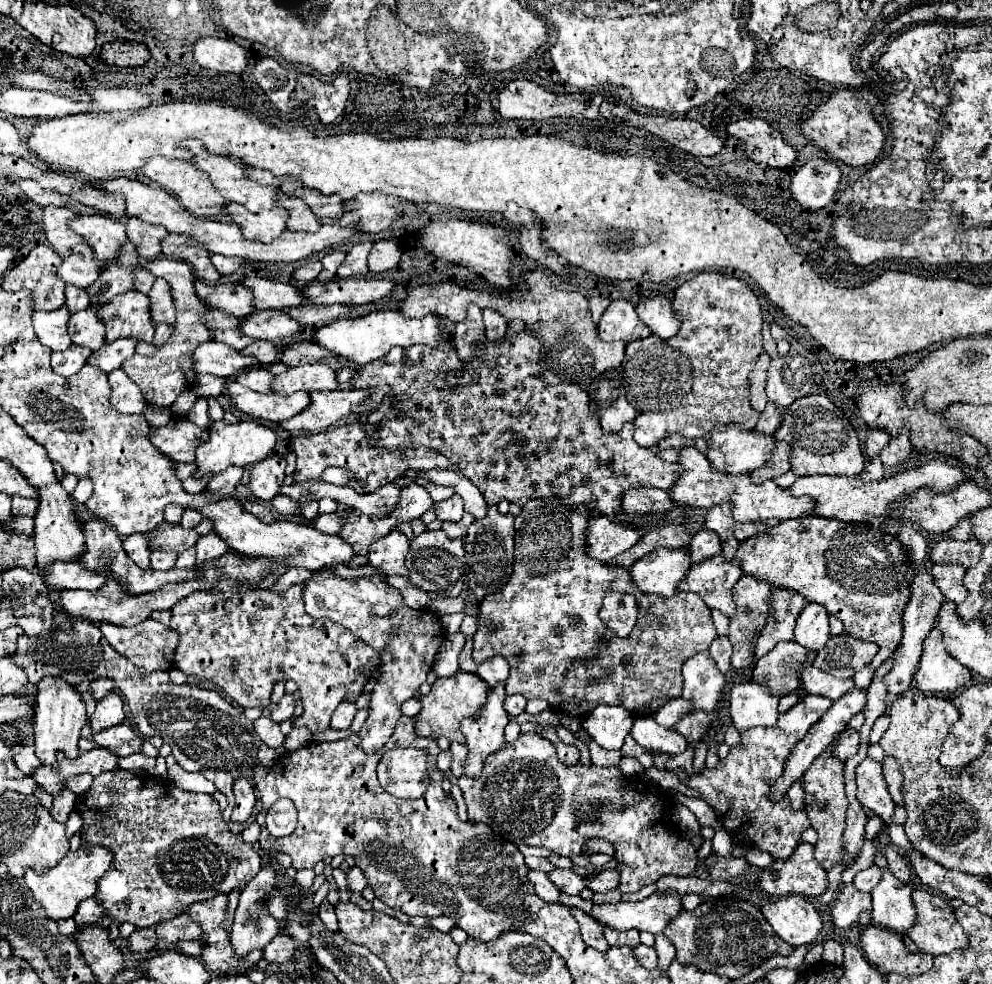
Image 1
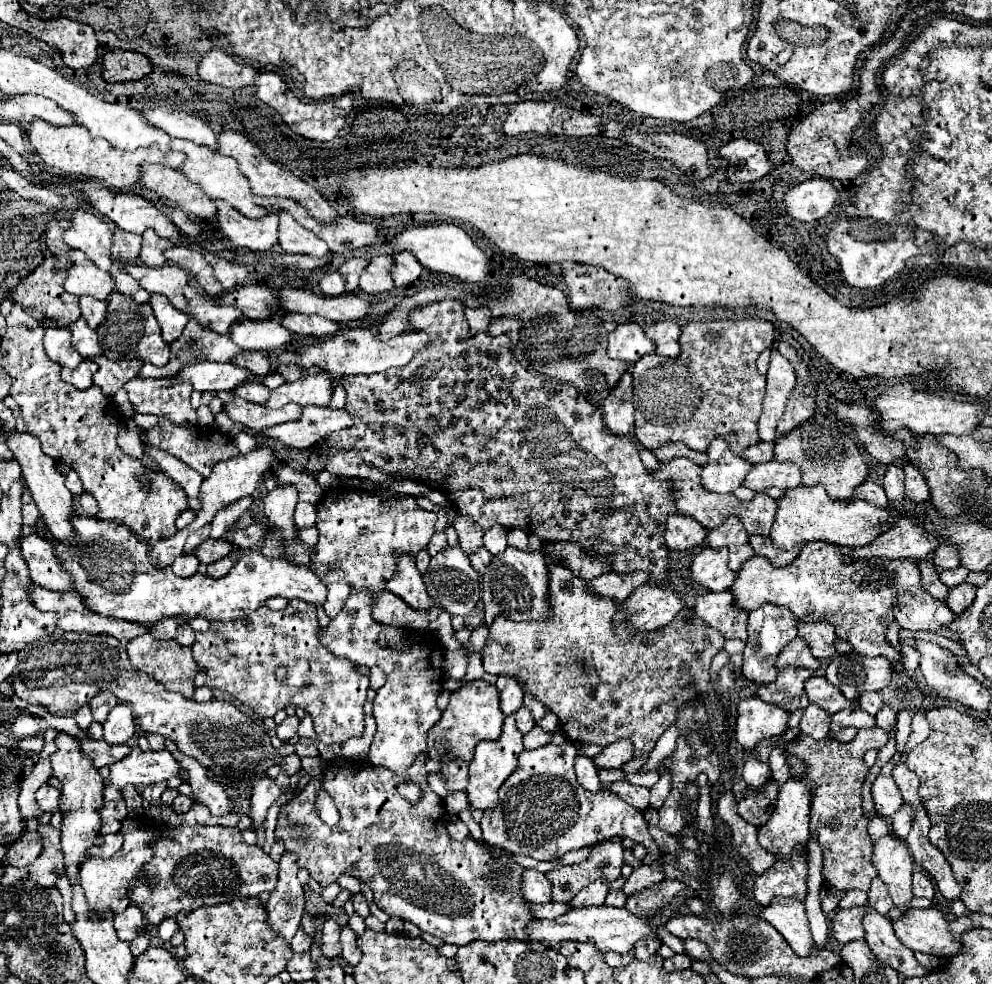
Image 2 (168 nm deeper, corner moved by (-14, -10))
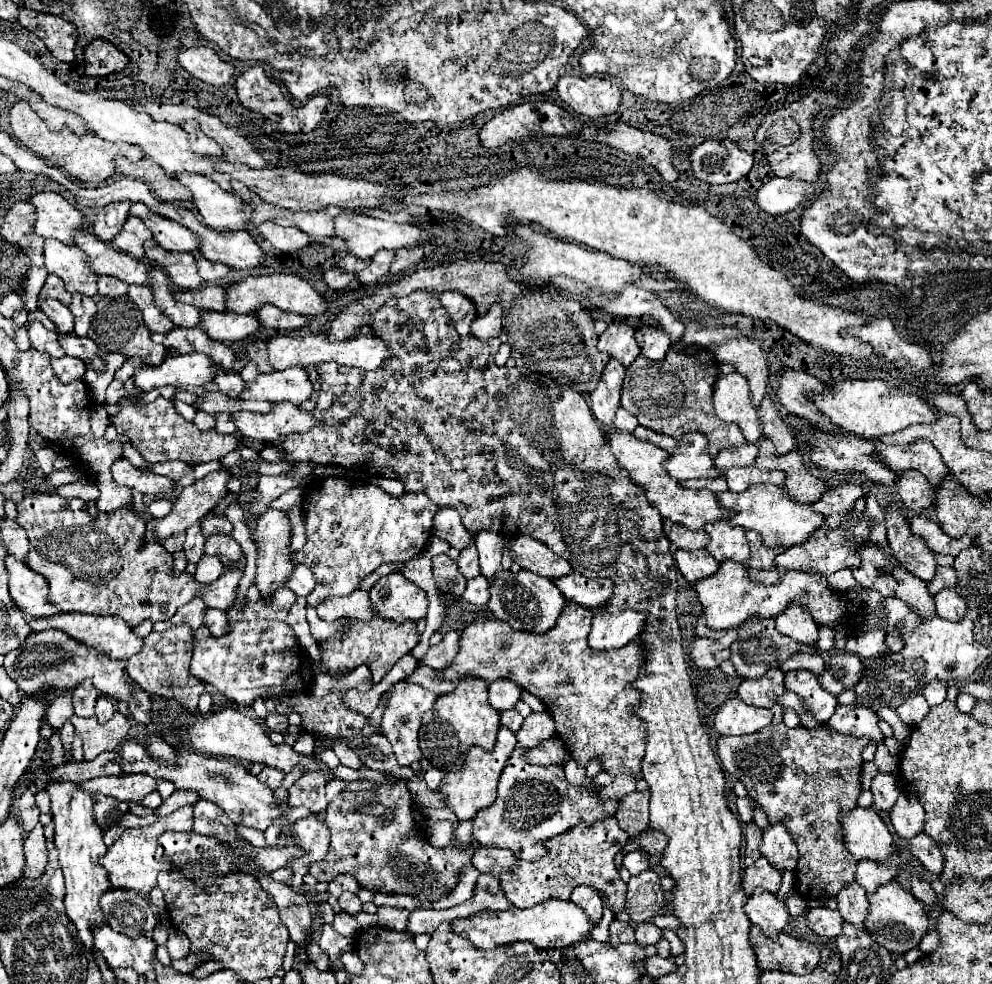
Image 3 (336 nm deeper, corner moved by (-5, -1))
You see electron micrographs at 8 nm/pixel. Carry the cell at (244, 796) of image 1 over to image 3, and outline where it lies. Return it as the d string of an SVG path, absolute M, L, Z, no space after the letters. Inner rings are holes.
M265 766L259 774L257 774L257 778L263 782L263 784L267 784L271 790L277 790L279 786L281 786L281 780L283 780L283 772L281 770L275 770L275 768L269 768L269 766Z

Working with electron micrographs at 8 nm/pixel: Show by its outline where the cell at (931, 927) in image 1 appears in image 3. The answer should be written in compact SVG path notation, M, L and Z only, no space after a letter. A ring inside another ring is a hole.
M889 882L881 886L875 894L869 894L867 898L871 908L865 926L871 932L871 936L875 936L875 942L885 946L889 952L899 952L899 954L919 946L923 936L929 932L929 916L925 914L923 904L913 894L909 894L901 884Z

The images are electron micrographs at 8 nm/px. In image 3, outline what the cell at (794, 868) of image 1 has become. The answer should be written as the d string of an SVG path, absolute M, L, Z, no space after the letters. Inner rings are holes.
M759 858L755 864L751 864L751 866L747 866L745 868L745 874L743 874L743 890L745 890L745 894L749 896L757 886L761 886L761 888L765 888L765 890L769 890L769 892L777 892L779 890L779 882L781 882L781 876L783 876L783 872L779 872L779 870L775 870L769 862L767 862L767 858Z

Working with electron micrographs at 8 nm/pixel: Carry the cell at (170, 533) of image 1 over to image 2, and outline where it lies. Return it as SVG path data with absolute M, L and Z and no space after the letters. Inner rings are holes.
M208 539L208 541L204 541L200 547L198 547L198 551L196 551L196 557L200 559L200 563L214 563L214 561L218 561L218 559L222 559L222 557L226 557L228 553L232 553L234 551L234 545L232 543L228 543L228 541L224 541L224 539Z

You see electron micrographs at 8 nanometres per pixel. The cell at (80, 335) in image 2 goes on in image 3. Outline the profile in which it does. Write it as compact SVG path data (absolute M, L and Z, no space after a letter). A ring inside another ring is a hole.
M41 300L39 308L49 316L49 320L57 326L61 334L71 334L73 332L73 314L67 306L55 300Z

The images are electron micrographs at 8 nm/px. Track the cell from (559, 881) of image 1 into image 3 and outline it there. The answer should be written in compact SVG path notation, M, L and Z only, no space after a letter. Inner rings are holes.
M577 886L571 894L571 902L579 904L587 912L587 916L591 918L593 924L597 924L601 920L603 906L601 906L599 894L595 894L595 890L591 890L591 886Z

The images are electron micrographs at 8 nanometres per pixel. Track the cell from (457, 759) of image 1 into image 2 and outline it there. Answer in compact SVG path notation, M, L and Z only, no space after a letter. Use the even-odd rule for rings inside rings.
M452 761L446 763L438 769L438 773L446 779L446 789L448 795L456 793L456 791L464 791L466 789L466 781L468 781L468 763L460 763L460 761Z

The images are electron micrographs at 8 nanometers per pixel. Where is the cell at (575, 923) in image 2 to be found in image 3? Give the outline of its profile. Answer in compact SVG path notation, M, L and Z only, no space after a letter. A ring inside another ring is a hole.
M547 900L535 908L511 908L505 912L491 912L491 910L483 910L481 914L473 914L471 918L457 918L451 922L453 930L461 936L465 936L467 940L471 940L477 948L483 950L491 950L495 946L503 946L503 944L511 944L511 942L533 942L539 948L551 948L551 946L559 946L565 948L569 944L573 944L575 940L591 940L591 920L587 918L587 914L583 914L583 908L575 906L575 902L571 900Z

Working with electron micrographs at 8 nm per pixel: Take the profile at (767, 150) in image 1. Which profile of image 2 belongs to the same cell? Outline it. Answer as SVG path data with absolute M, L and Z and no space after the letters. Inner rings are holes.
M732 139L726 143L718 157L728 163L726 181L728 183L748 183L770 173L772 163L764 153L764 147L752 139Z

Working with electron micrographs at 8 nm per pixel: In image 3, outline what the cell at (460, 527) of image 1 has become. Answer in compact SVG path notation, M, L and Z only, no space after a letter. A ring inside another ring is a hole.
M479 574L479 578L469 578L467 580L467 588L463 592L463 598L475 606L483 606L489 600L489 582L483 574Z

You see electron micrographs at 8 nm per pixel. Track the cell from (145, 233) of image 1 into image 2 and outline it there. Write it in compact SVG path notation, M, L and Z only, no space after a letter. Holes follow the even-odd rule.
M152 229L144 231L142 235L142 249L140 249L140 261L148 267L160 267L166 263L164 251L170 249L172 243L168 239L160 239Z

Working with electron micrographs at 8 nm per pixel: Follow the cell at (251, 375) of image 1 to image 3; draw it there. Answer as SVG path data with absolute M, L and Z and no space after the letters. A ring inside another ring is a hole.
M217 370L215 384L219 386L221 392L225 392L231 398L239 398L239 394L245 390L245 380L237 372L229 370Z

